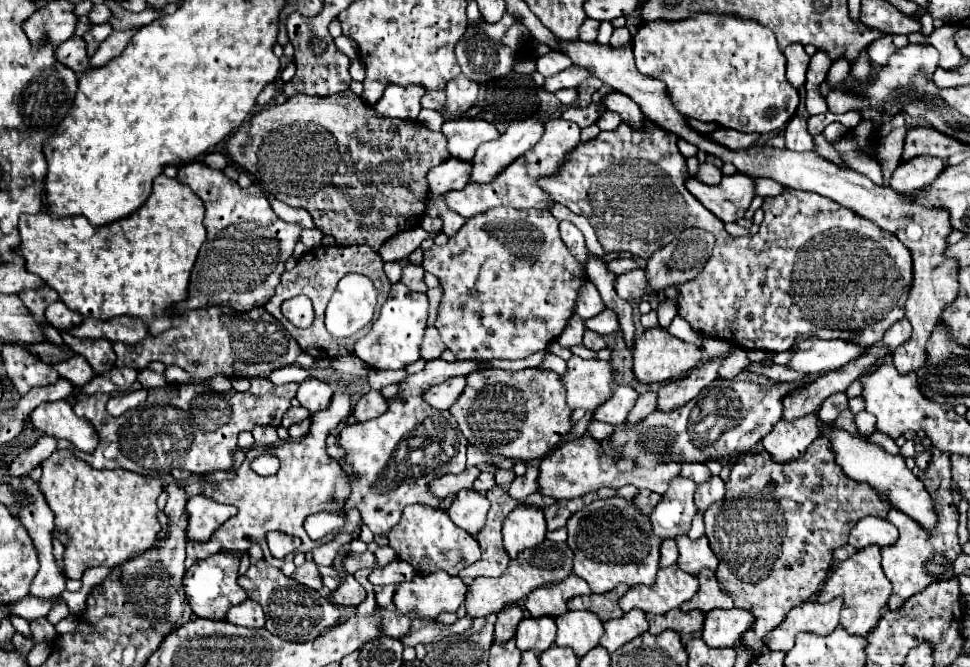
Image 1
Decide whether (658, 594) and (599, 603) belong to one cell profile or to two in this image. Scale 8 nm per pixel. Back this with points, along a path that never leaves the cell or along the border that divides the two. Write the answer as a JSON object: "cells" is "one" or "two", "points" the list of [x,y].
{"cells":"two","points":[[625,613],[620,608],[619,601],[620,598],[629,590],[629,587]]}

